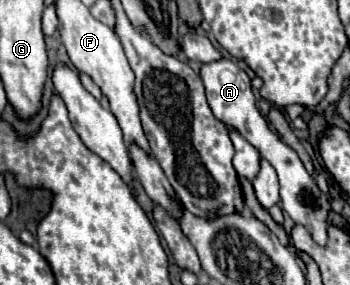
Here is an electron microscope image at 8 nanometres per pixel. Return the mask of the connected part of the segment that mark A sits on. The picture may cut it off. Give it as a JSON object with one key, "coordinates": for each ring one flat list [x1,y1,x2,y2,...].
{"coordinates":[[224,58,212,64,204,64,202,66,202,82,206,88,206,98,208,98,208,106,212,110,212,114,224,122,228,128,238,130,258,152,260,156,264,156,274,170,278,172,280,178,280,200,282,200,282,210,296,222,302,224,312,240,320,246,326,246,328,242,328,226,330,226,330,210,332,210,332,202,330,198,314,184,312,176,306,172,306,168,302,166,298,154,282,144,282,140,268,128,266,120,262,118,262,114,258,112,256,104,254,104,254,94,252,94,252,86,250,86,250,78,244,70,240,70,232,60]]}

